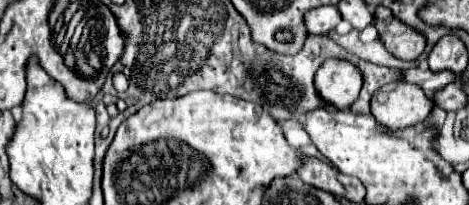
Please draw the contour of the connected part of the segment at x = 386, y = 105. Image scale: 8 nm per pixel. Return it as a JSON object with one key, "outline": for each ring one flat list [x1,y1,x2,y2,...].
{"outline":[[392,82,382,86,372,98,372,116,388,130,402,130,424,122,432,106,422,88]]}

